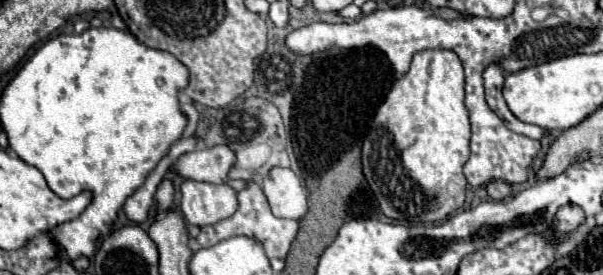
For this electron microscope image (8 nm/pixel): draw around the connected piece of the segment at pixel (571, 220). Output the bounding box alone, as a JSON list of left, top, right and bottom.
[557,206,583,234]

